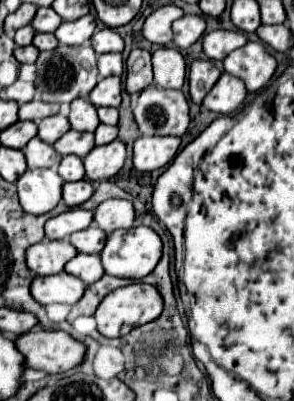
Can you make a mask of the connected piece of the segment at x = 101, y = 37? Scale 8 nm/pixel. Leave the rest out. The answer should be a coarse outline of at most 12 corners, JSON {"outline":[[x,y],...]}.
{"outline":[[102,28],[92,36],[98,54],[122,52],[124,40],[116,30]]}

